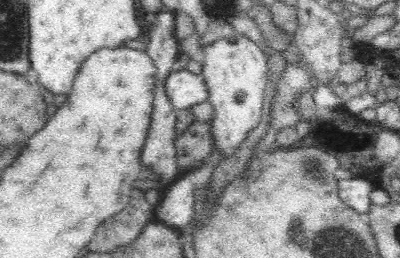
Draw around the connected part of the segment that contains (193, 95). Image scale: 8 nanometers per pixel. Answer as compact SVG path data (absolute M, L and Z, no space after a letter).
M187 68L171 72L163 82L163 89L174 109L187 109L208 98L201 75L192 74Z

